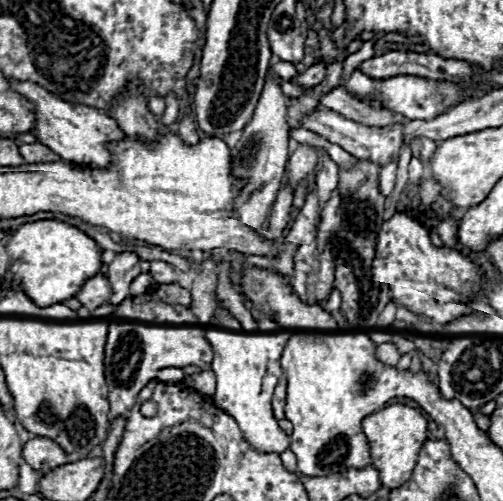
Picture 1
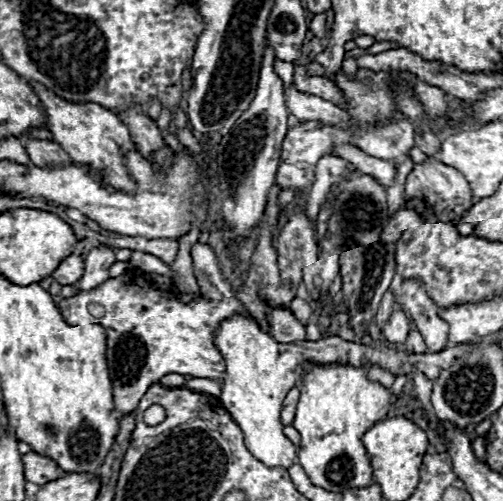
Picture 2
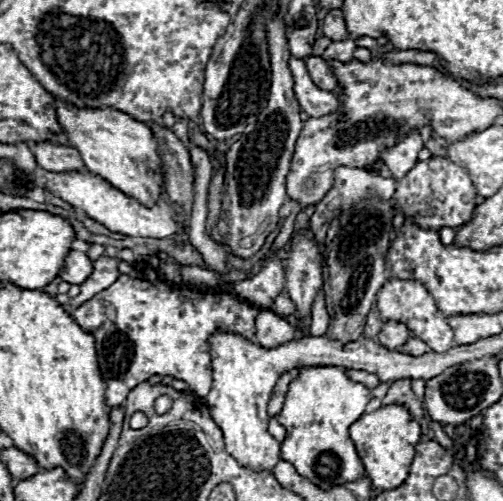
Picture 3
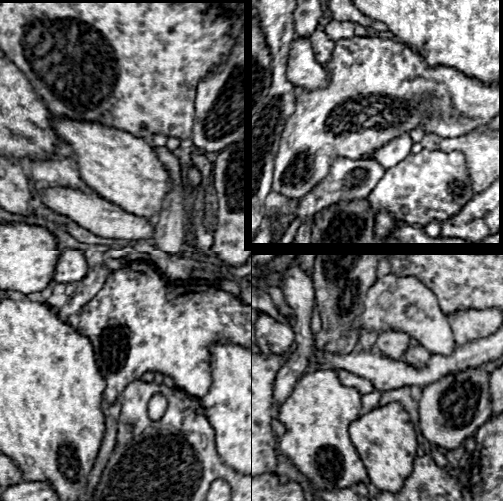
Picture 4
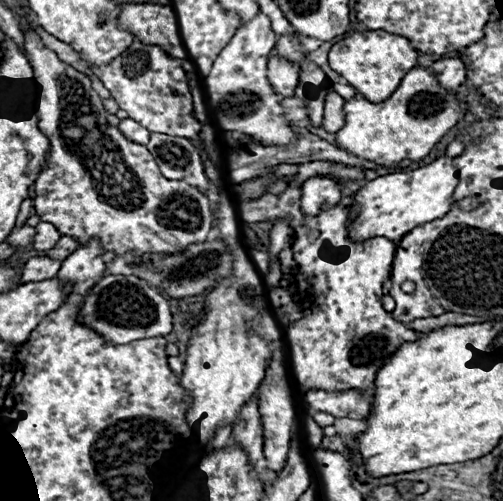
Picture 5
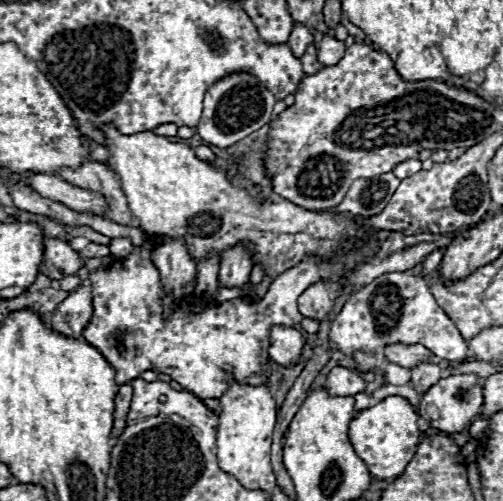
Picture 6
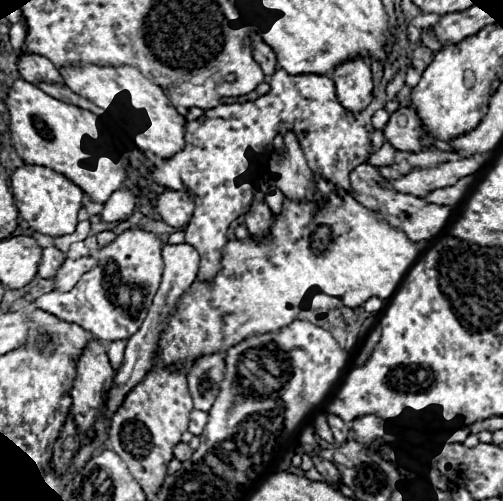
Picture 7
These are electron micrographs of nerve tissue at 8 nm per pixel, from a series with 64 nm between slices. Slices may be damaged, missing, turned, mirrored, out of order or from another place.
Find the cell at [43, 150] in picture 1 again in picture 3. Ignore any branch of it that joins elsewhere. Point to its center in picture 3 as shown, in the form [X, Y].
[52, 158]

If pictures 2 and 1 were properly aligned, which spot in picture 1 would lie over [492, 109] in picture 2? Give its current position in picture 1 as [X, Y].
[498, 113]

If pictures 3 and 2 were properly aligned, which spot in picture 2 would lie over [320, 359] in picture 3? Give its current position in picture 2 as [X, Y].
[335, 363]

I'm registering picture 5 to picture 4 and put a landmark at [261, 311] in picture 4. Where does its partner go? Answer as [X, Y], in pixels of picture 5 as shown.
[293, 220]

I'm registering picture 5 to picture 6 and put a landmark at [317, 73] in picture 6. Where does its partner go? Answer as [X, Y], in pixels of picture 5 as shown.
[72, 242]

